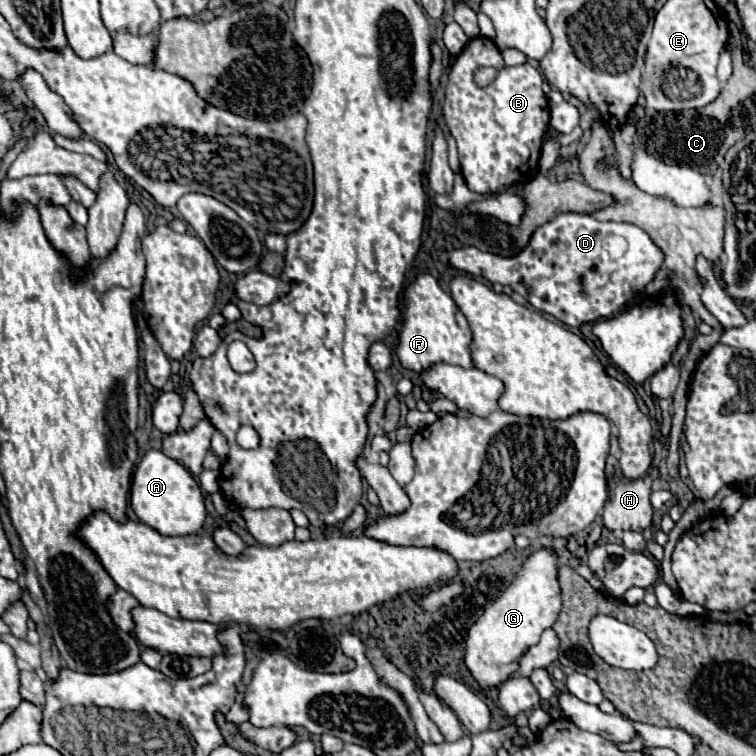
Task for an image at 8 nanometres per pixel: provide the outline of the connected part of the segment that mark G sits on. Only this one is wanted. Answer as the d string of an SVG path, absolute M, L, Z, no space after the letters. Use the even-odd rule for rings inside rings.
M543 547L523 559L513 583L489 605L467 633L465 665L483 687L497 687L507 681L517 667L519 657L539 641L547 627L559 617L563 597L559 587L559 555L555 549Z

